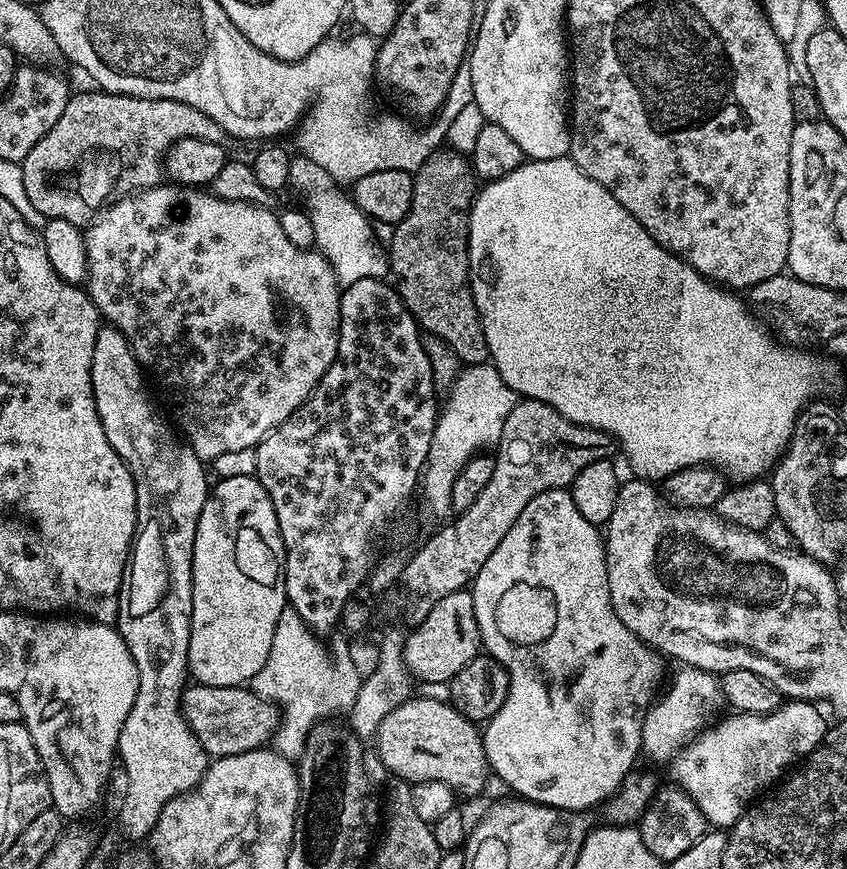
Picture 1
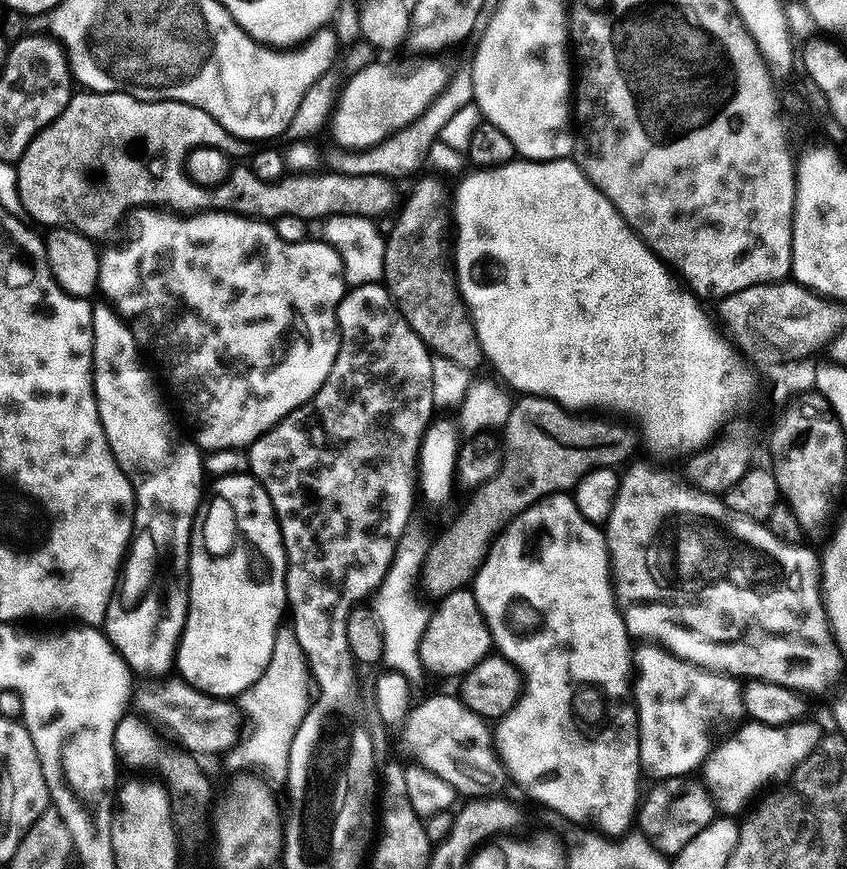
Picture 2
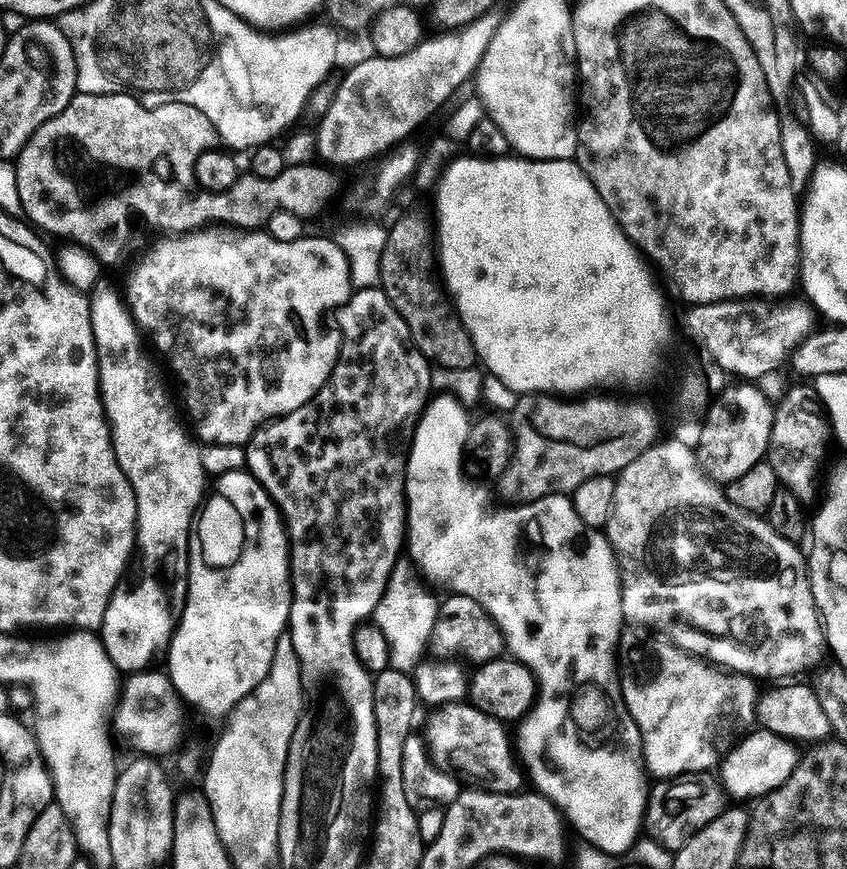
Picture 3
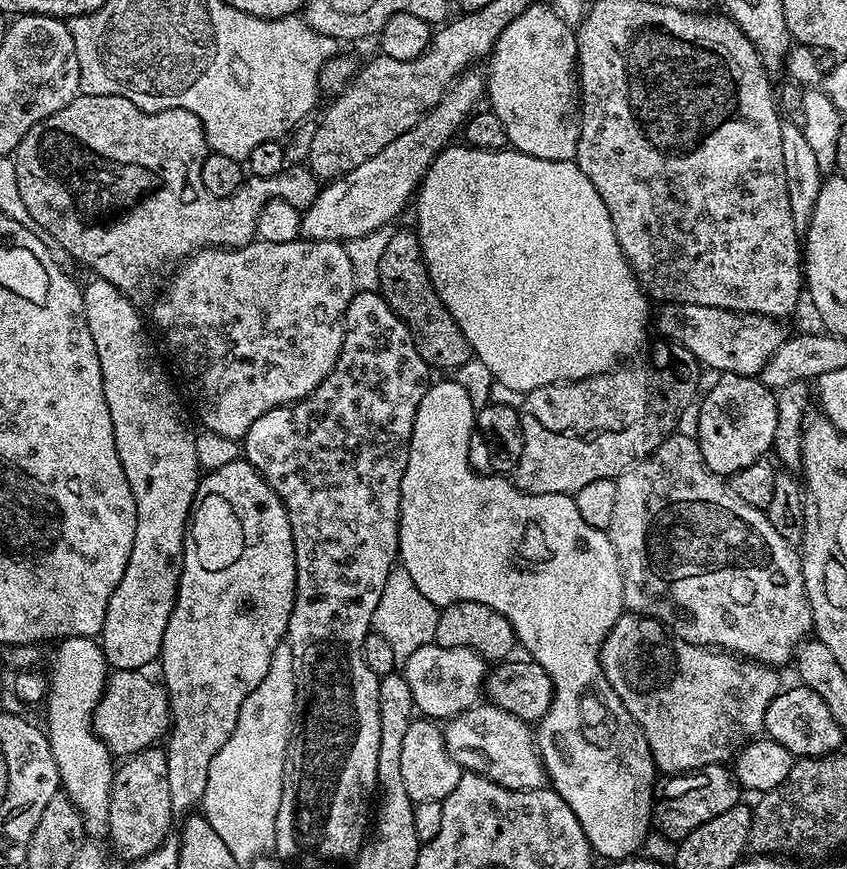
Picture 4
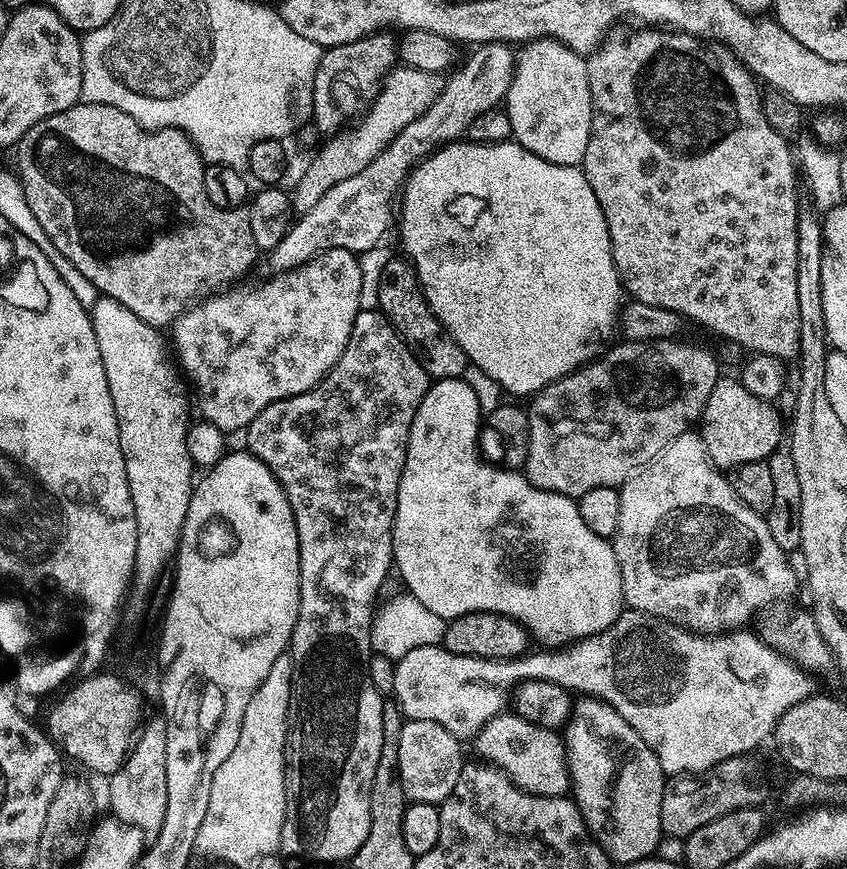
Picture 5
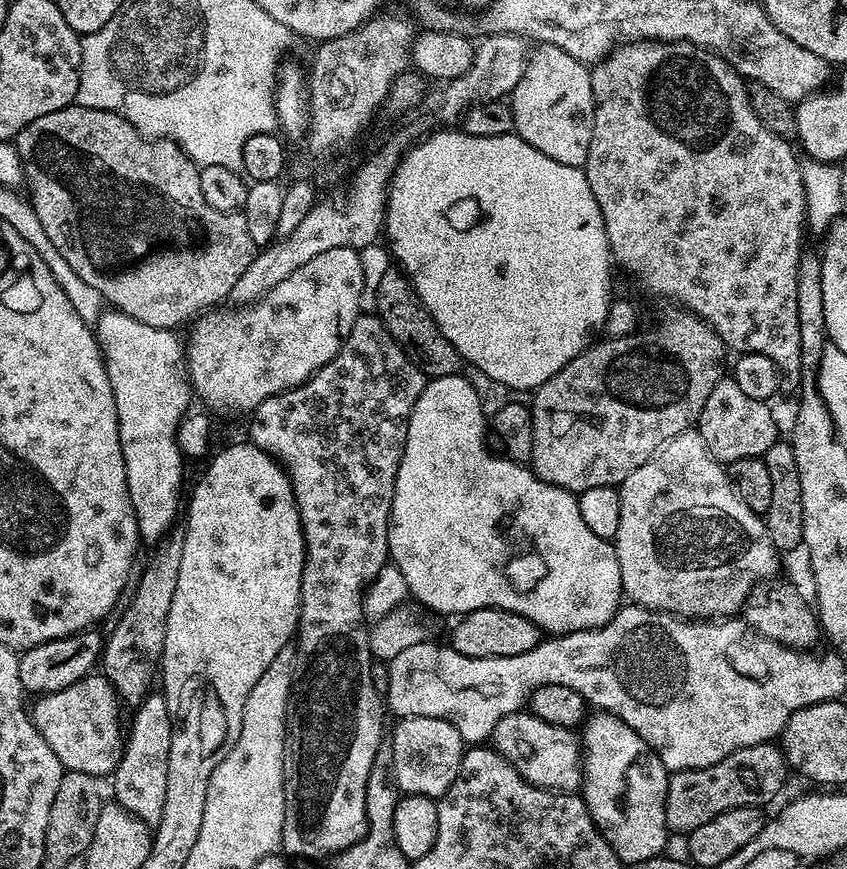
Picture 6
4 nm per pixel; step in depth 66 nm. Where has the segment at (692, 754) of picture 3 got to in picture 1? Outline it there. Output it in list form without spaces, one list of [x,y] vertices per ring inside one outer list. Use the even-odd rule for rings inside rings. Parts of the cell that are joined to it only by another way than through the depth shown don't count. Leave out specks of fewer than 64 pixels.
[[[687,666],[681,667],[679,670],[681,672],[672,681],[670,681],[671,679],[667,681],[668,689],[666,689],[666,684],[663,691],[653,699],[652,707],[644,715],[640,746],[643,755],[645,757],[648,755],[652,760],[671,761],[684,745],[695,740],[725,711],[723,708],[726,708],[720,681],[713,673]]]

